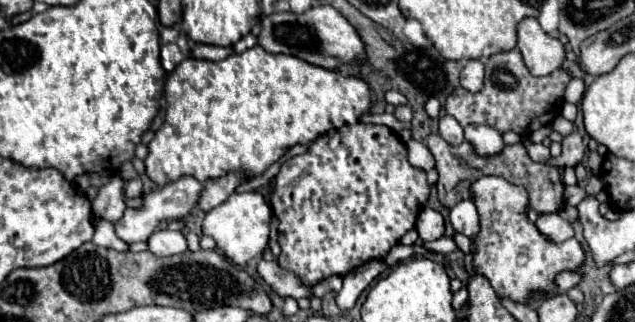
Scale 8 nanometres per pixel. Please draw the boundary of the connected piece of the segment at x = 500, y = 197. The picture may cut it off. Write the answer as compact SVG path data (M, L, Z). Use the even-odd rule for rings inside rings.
M480 177L472 185L472 193L482 227L476 237L472 265L476 273L484 275L490 281L498 297L510 297L516 303L528 303L532 291L548 291L550 295L554 295L554 275L564 269L580 269L584 251L576 239L554 243L526 219L528 193L524 187L510 185L508 181L498 177Z

